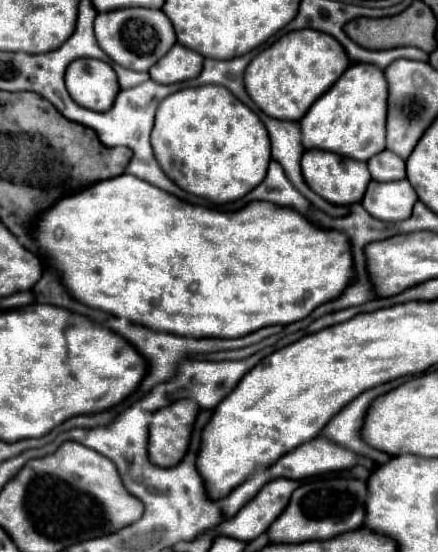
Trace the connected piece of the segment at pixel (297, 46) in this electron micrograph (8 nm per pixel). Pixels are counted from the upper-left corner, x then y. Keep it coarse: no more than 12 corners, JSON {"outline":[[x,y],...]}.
{"outline":[[320,31],[286,33],[244,73],[268,115],[300,121],[350,65]]}

